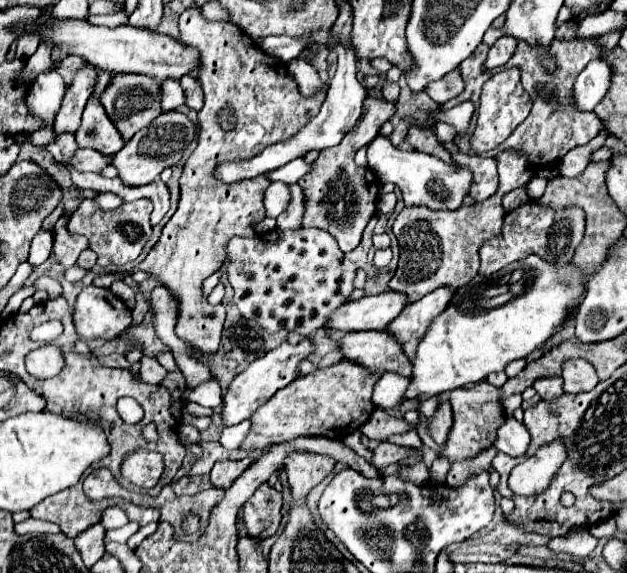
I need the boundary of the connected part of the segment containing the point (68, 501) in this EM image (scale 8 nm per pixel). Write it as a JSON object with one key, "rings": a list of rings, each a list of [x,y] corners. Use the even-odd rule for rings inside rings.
{"rings":[[[82,481],[70,489],[64,489],[52,497],[40,501],[30,513],[34,519],[46,519],[58,523],[68,537],[76,537],[86,527],[100,521],[106,507],[116,505],[118,499],[92,501],[82,491]]]}

